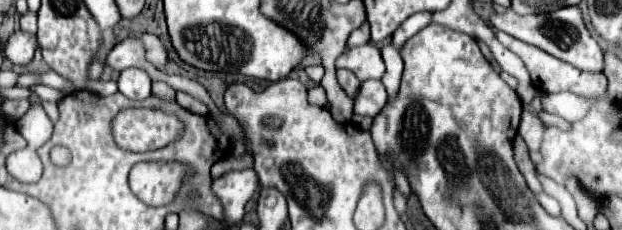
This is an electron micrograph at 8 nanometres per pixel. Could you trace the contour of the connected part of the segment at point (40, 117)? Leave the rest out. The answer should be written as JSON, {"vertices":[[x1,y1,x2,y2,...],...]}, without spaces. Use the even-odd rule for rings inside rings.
{"vertices":[[33,103,31,109,17,121,17,129,27,141,49,141,53,133,53,123,39,103]]}

